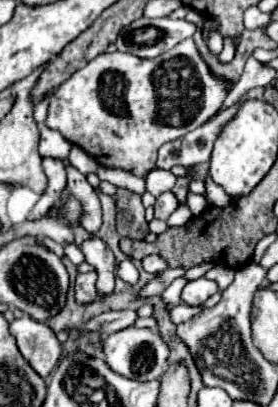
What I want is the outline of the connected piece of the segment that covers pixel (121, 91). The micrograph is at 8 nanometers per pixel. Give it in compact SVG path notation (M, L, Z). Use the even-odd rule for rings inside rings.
M191 38L179 42L173 50L157 56L155 60L143 60L123 52L103 52L53 92L49 98L49 116L45 124L59 130L71 144L83 148L99 164L123 168L135 176L145 176L157 162L157 150L165 142L177 140L205 124L221 108L227 92L229 84L209 72Z

